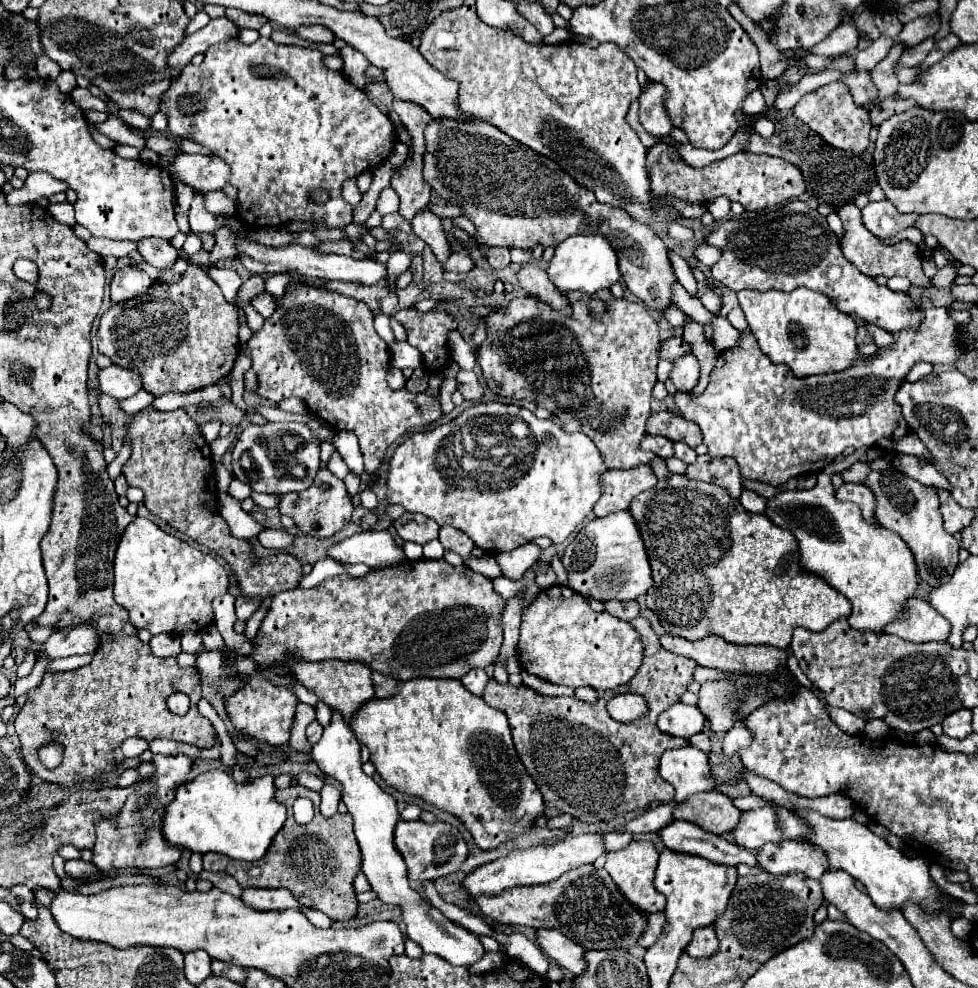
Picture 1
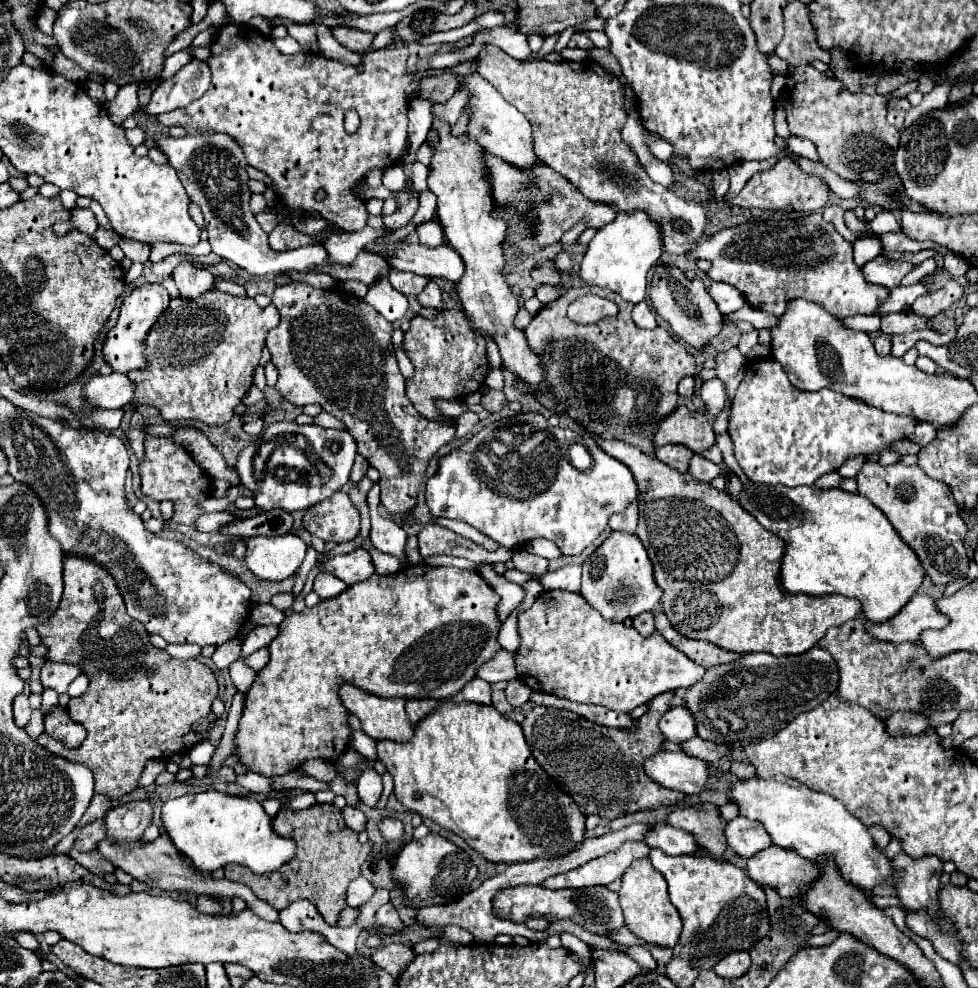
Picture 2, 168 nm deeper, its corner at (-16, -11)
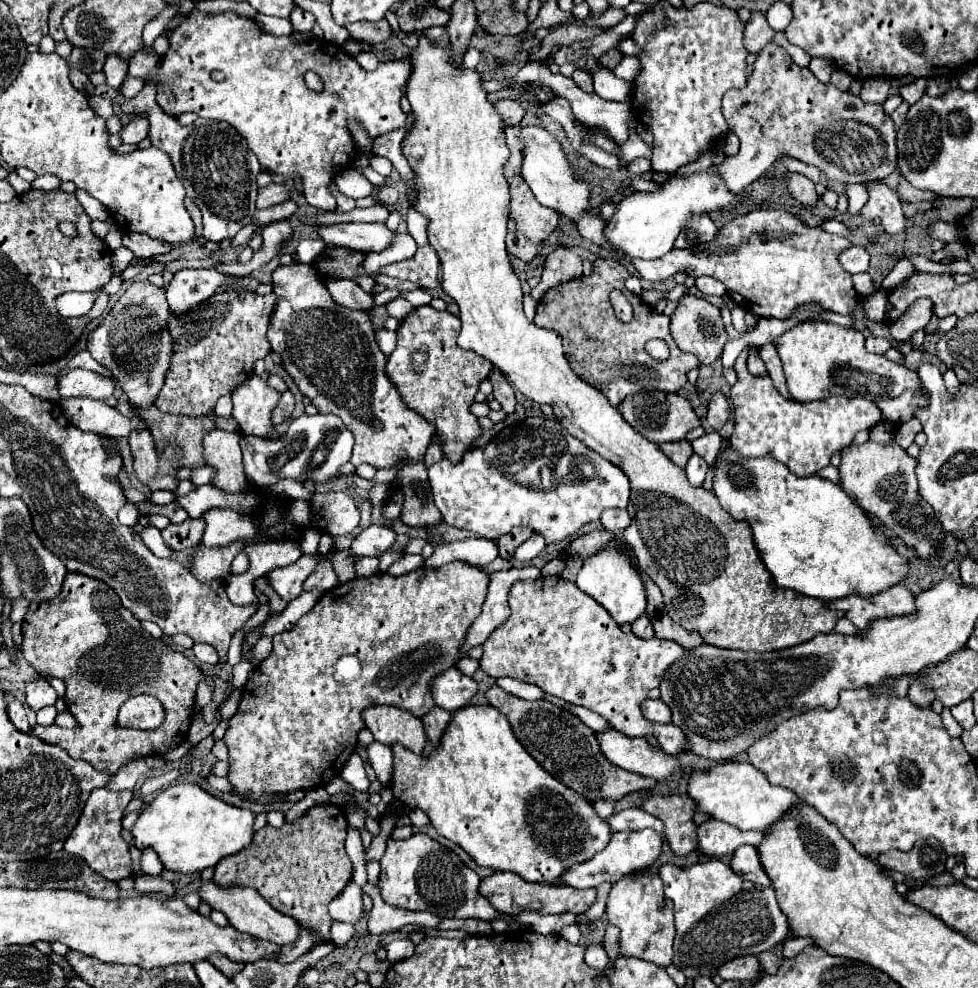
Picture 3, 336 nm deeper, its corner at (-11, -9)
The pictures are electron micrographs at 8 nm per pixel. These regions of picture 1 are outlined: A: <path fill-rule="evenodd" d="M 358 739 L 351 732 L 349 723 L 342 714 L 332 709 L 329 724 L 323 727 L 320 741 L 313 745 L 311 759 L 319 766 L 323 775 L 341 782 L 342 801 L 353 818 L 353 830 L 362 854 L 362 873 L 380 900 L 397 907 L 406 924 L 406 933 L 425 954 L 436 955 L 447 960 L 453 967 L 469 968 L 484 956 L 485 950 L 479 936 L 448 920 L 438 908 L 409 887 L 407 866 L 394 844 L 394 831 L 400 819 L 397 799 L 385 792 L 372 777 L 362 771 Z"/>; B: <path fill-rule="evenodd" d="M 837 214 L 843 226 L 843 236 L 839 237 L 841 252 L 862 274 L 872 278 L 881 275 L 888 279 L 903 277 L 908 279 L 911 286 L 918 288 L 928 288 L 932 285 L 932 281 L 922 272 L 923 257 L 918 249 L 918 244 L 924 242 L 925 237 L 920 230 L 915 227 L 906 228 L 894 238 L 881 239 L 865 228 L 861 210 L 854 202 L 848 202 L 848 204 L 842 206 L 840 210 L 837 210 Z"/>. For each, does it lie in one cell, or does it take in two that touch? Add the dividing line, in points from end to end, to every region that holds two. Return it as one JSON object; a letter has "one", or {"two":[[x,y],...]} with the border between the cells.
{"A":"one","B":{"two":[[882,241],[890,244],[901,239],[908,239],[917,245]]}}

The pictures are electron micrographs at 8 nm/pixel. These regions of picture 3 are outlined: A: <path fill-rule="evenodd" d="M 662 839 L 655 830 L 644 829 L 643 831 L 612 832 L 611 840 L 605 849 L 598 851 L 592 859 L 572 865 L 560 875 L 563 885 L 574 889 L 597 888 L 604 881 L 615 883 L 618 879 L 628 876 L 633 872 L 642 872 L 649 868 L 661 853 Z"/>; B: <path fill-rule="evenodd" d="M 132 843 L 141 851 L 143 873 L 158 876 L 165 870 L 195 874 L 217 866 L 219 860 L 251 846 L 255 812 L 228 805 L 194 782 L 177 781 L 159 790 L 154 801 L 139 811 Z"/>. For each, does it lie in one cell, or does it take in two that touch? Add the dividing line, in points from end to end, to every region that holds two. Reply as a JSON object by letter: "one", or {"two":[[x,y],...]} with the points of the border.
{"A":"one","B":{"two":[[139,849],[141,847],[150,847],[164,868]]}}

